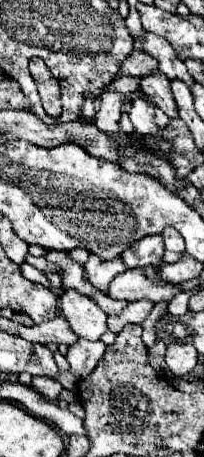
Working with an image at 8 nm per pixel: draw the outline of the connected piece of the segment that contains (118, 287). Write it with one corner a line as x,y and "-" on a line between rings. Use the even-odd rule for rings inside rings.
143,267
143,269
127,269
123,275
117,275
111,281
109,297
125,301
149,299
153,303
159,301
169,303
181,291
183,291
181,285
163,283
163,279
159,279
159,267

